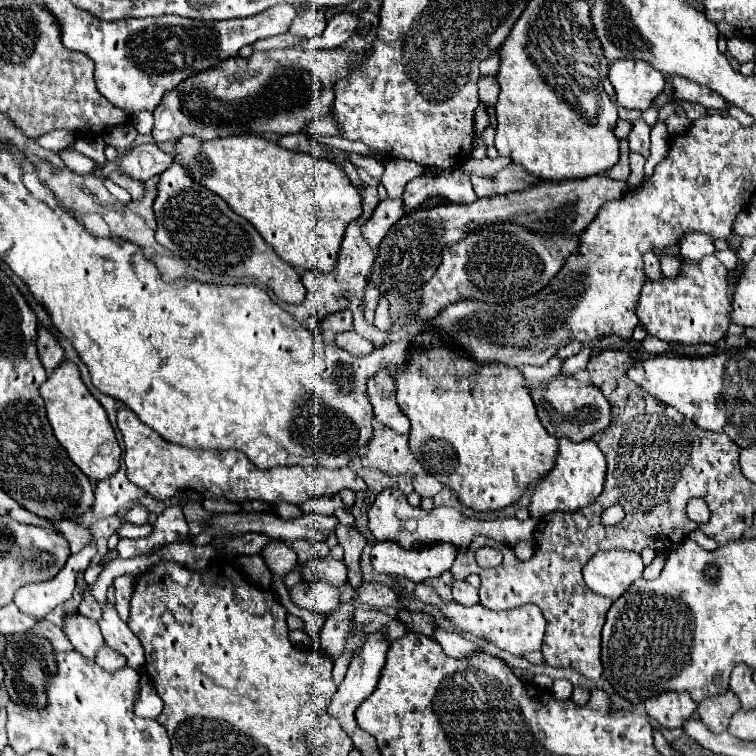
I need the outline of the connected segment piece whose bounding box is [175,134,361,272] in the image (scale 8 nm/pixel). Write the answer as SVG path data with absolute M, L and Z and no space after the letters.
M255 134L209 140L203 142L201 148L205 156L199 156L199 140L195 136L179 138L175 146L175 158L189 170L195 182L223 196L231 210L249 220L283 262L289 262L291 266L301 270L335 270L345 228L349 226L349 222L361 216L361 192L349 182L339 166L335 166L327 158L317 158L309 152L285 150L279 144Z

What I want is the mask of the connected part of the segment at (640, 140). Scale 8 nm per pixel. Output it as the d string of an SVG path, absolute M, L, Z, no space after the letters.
M643 120L633 122L633 130L629 132L629 148L631 152L641 154L643 158L649 158L649 132L651 128Z

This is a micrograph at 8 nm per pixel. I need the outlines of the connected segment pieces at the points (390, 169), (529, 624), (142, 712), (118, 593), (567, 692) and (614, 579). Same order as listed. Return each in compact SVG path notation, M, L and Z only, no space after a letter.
M389 160L385 164L385 172L381 184L385 186L389 198L399 198L405 192L405 184L415 176L423 174L423 166L409 160Z
M417 584L415 588L415 598L427 604L435 604L441 608L441 612L461 630L461 632L469 632L473 636L485 638L489 642L493 642L495 646L515 654L515 656L523 656L525 652L533 652L533 650L541 650L541 642L543 642L543 632L545 632L545 618L541 614L541 610L533 604L521 606L521 608L513 608L507 612L495 612L489 610L481 604L475 606L461 606L457 602L443 602L437 592L429 586L429 584Z
M141 674L141 686L139 686L139 696L135 704L135 712L141 718L151 718L155 720L163 710L163 700L157 696L155 686L151 684L147 674Z
M130 574L121 575L113 582L117 612L125 623L129 618L129 602L133 593L134 582L135 578Z
M555 680L551 692L557 694L557 700L567 700L571 696L571 692L573 692L573 686L571 686L569 680Z
M631 550L597 552L583 568L585 582L601 596L617 600L637 578L643 576L643 560Z

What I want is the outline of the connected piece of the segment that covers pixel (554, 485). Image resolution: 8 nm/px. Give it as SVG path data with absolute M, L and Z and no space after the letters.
M559 440L559 456L555 462L553 472L549 472L539 484L531 488L531 518L539 520L543 514L553 512L553 510L579 510L597 500L597 496L603 492L605 484L605 456L597 448L595 440L583 440L583 442L573 442L573 440Z

